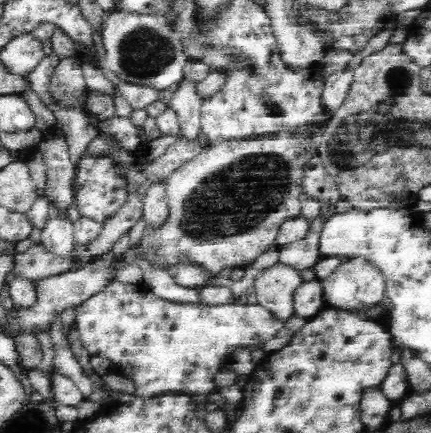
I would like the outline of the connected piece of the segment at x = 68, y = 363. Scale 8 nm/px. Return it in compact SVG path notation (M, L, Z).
M57 319L49 333L51 341L53 342L54 357L54 369L61 375L68 377L75 383L80 389L85 399L93 393L91 379L83 372L83 368L75 358L73 352L71 352L70 343L67 338L63 336L63 325L61 320Z

